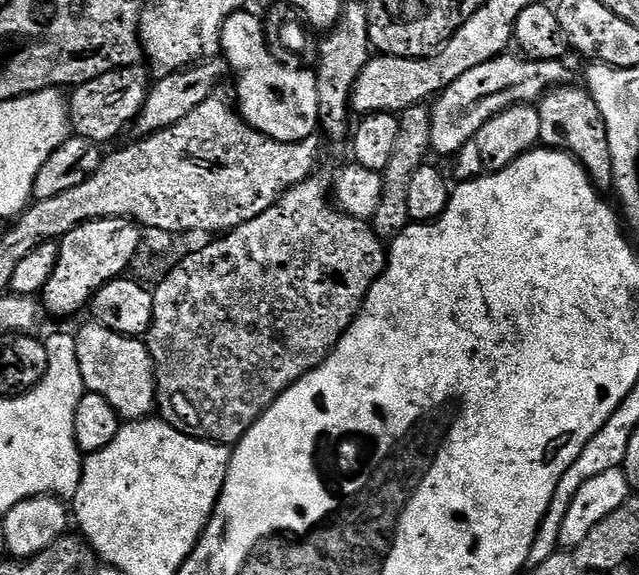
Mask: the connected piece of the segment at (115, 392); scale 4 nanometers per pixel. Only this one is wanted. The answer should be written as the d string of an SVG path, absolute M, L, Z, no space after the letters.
M87 321L79 331L76 331L74 340L76 341L76 357L80 361L80 377L83 388L89 394L104 397L104 401L108 401L108 405L112 405L112 409L116 409L119 420L146 419L155 410L158 401L158 382L154 376L154 362L150 351L141 338L133 335L121 335L104 325Z

